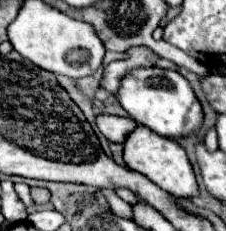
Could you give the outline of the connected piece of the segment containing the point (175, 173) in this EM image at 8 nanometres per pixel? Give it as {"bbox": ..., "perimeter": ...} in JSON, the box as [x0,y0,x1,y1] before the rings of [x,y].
{"bbox":[124,125,198,197],"perimeter":[[[138,125],[124,141],[124,163],[128,169],[138,171],[146,175],[152,183],[156,183],[160,189],[174,197],[192,197],[198,195],[196,177],[192,171],[192,165],[186,157],[186,151],[172,139],[160,137],[158,133],[152,133],[152,129]]]}

